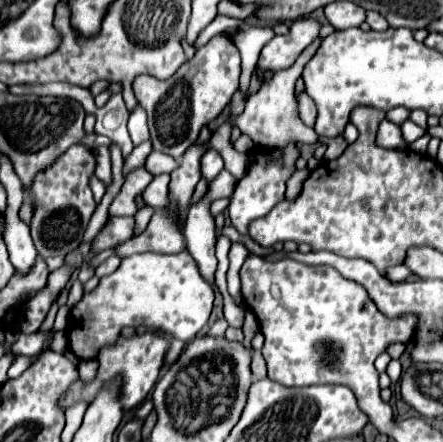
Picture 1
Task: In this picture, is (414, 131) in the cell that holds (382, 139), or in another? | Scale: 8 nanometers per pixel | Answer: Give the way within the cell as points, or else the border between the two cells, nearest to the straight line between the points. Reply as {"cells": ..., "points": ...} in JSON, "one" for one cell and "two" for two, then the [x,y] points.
{"cells":"two","points":[[401,125],[401,132],[403,138],[405,139],[405,142],[407,142],[407,144],[410,145]]}

